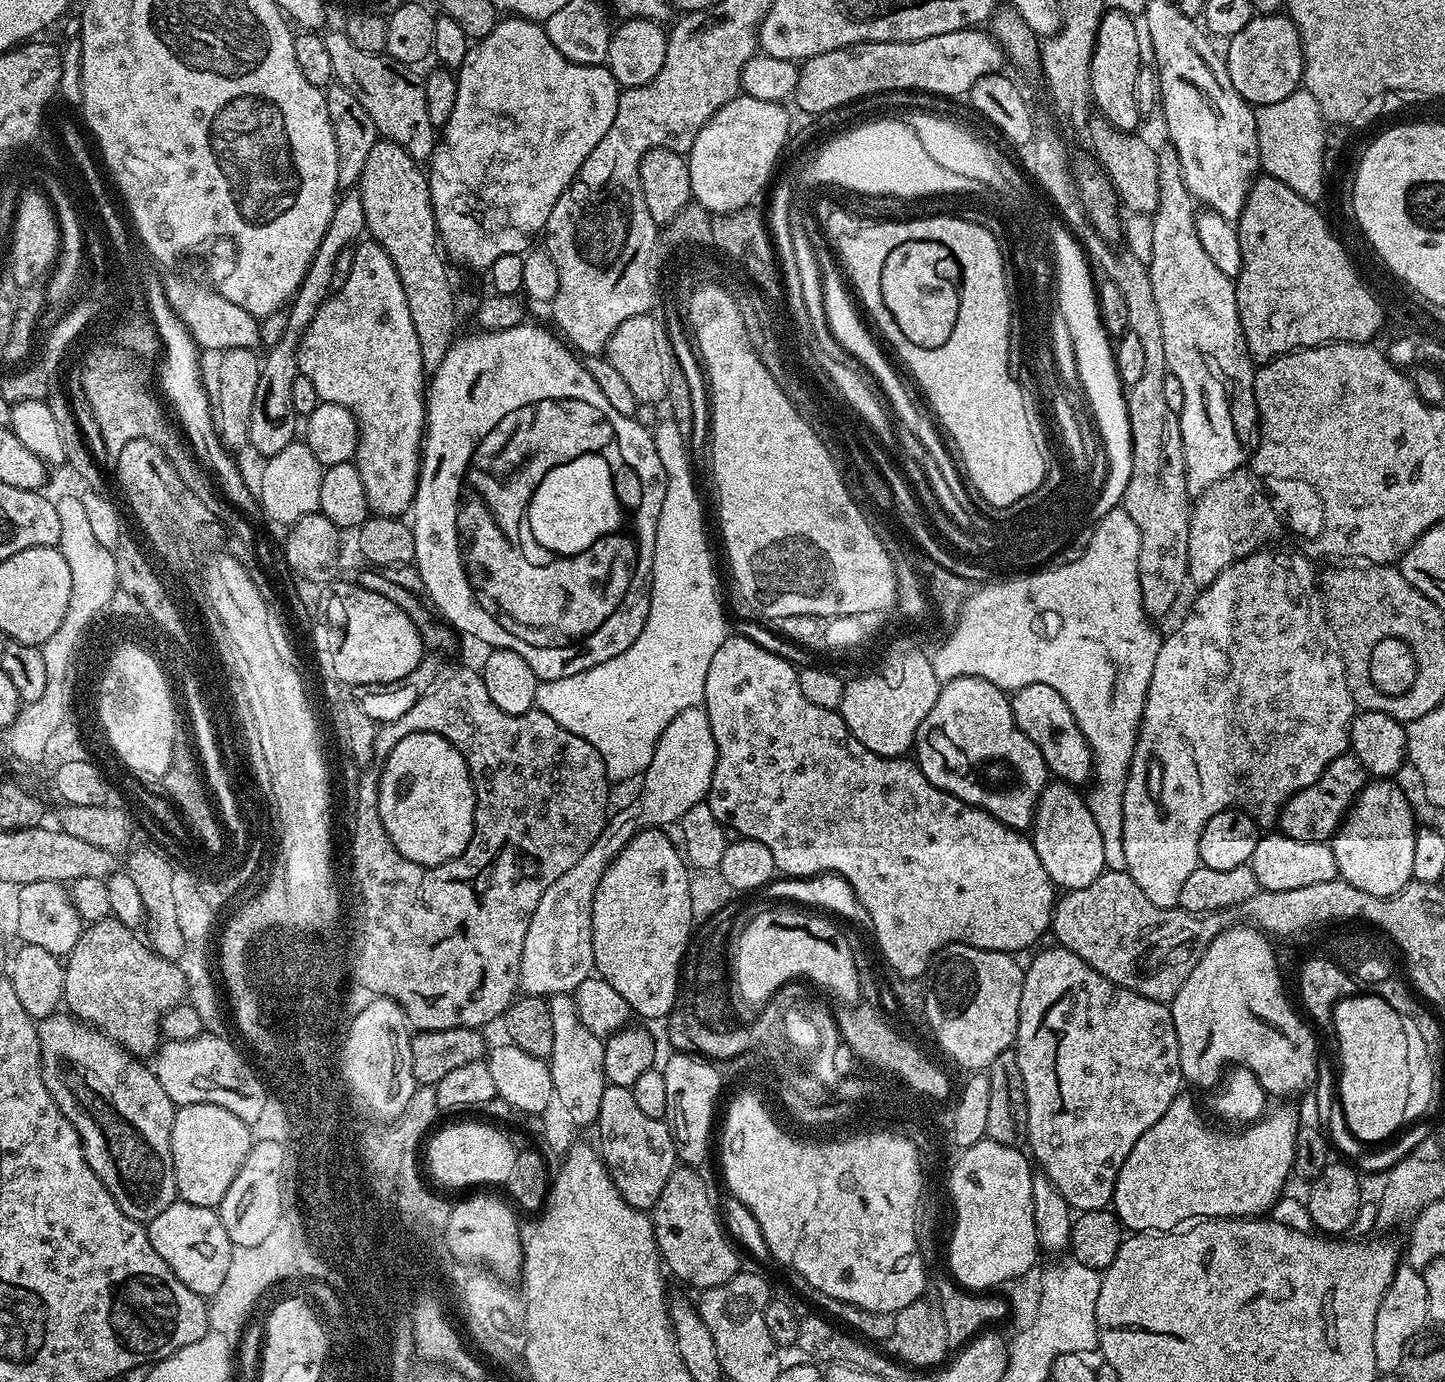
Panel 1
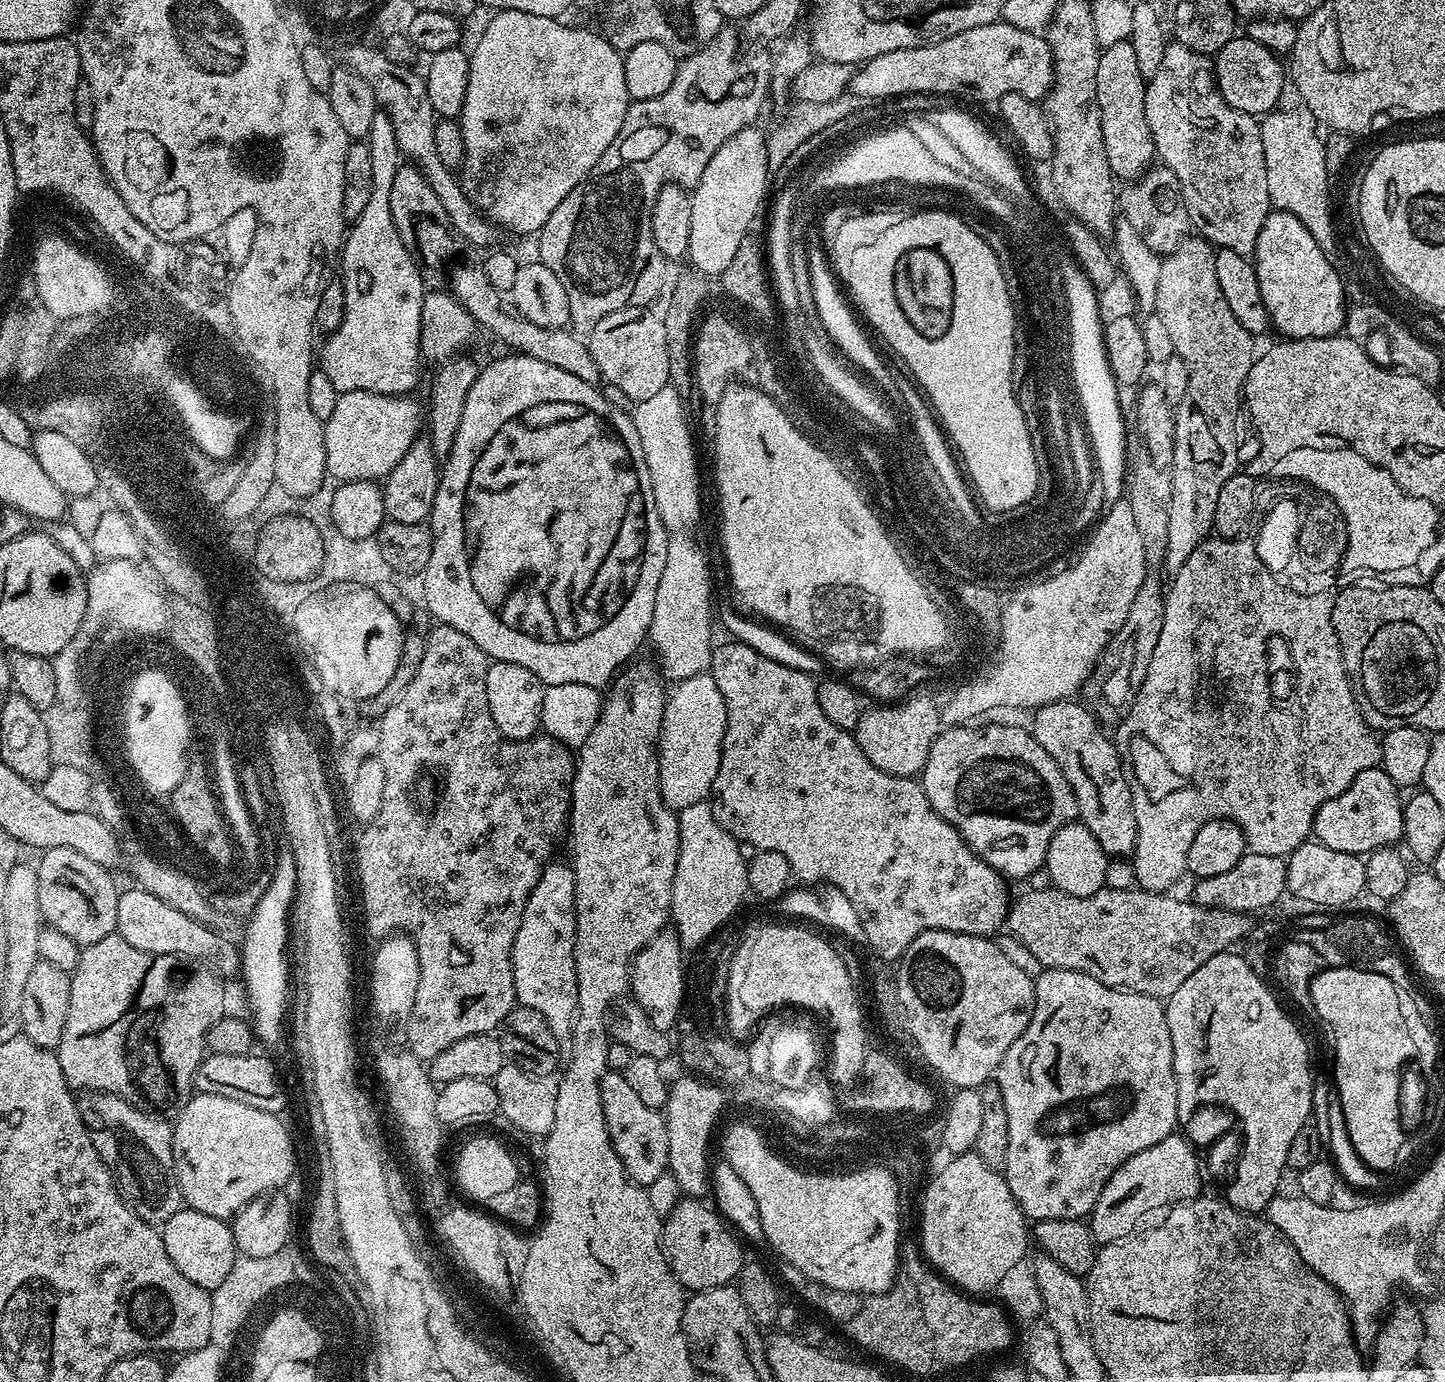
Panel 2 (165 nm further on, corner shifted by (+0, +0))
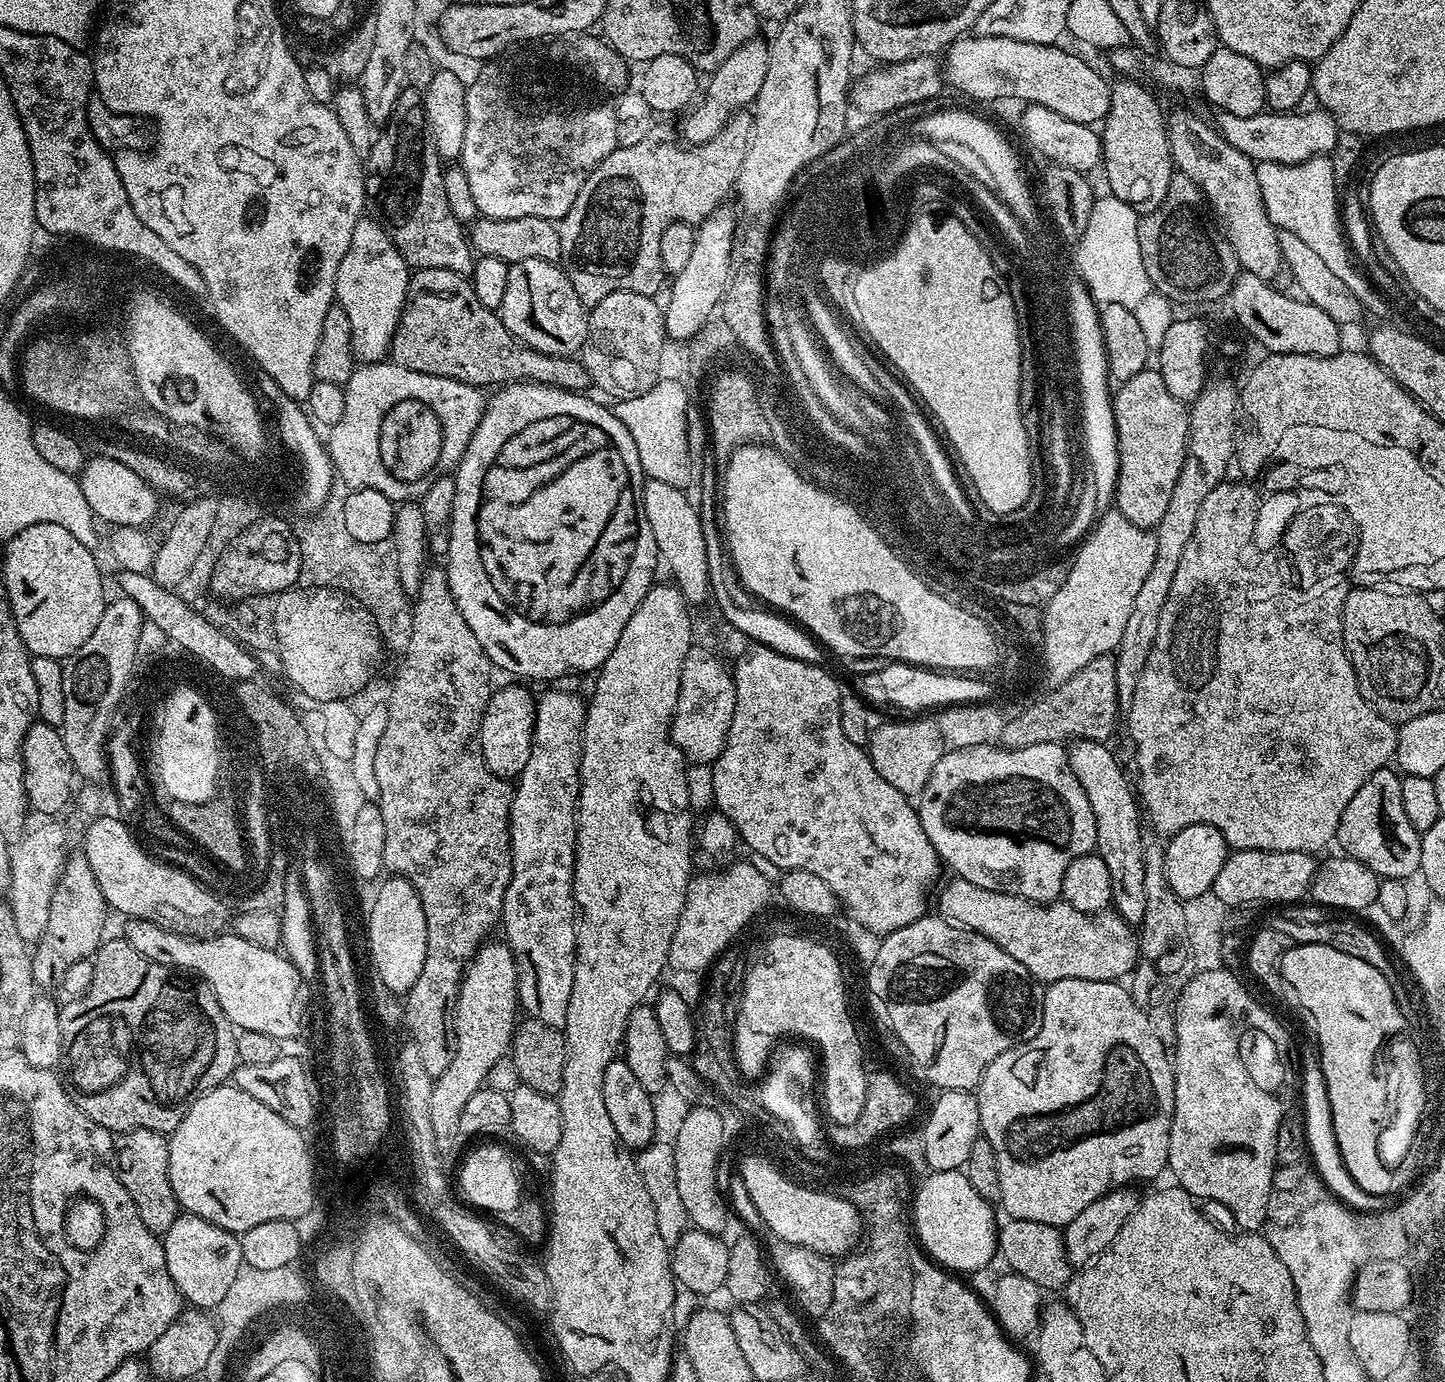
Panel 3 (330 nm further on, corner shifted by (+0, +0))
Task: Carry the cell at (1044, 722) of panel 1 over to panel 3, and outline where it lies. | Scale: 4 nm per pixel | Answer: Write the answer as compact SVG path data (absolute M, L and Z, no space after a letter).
M1099 740L1075 741L1067 749L1068 761L1074 770L1074 778L1078 778L1082 790L1086 790L1086 798L1090 798L1090 810L1094 810L1095 851L1102 862L1106 862L1106 870L1110 873L1111 907L1127 924L1139 926L1143 924L1146 914L1146 890L1142 887L1146 840L1140 837L1142 812L1133 785L1130 780L1128 785L1123 766L1108 747L1107 743Z

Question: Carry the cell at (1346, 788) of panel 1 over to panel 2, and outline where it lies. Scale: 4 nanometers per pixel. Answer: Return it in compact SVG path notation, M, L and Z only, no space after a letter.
M1377 766L1370 770L1362 770L1338 798L1330 798L1318 806L1318 814L1314 814L1312 823L1312 836L1315 843L1322 846L1330 846L1330 850L1342 850L1342 854L1354 854L1363 857L1369 852L1375 852L1377 848L1386 848L1395 845L1404 834L1404 806L1402 803L1401 789L1386 774L1383 768Z

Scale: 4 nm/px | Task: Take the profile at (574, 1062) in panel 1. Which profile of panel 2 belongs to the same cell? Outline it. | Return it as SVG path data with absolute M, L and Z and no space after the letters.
M567 863L545 864L526 906L522 910L522 922L512 943L512 973L517 1001L530 1010L538 1010L546 1018L550 1030L558 1038L572 1036L572 1021L578 1006L578 978L576 977L576 883L571 867Z

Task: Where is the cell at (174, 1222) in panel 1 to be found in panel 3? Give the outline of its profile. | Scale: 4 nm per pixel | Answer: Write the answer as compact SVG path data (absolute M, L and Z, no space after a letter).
M181 1214L174 1226L162 1233L162 1243L166 1270L170 1270L170 1278L174 1278L185 1301L193 1308L215 1310L244 1264L239 1235L206 1222L206 1218Z

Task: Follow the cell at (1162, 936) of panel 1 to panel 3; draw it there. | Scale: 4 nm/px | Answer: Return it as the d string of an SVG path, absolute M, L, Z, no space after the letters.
M952 878L940 897L935 897L934 904L940 907L937 909L944 919L990 938L1045 985L1066 978L1120 982L1136 967L1137 933L1114 910L1083 912L1063 902L1039 904L1009 892L986 890L959 878Z

